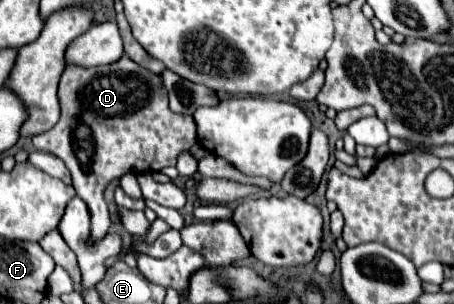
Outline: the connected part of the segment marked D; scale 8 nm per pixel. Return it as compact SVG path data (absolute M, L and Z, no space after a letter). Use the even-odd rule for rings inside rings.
M127 55L103 67L67 67L59 81L61 117L57 125L33 137L35 149L53 153L71 171L77 195L91 211L91 241L109 231L109 211L103 193L121 175L153 173L175 165L177 155L197 143L195 121L169 109L159 75L133 63Z

